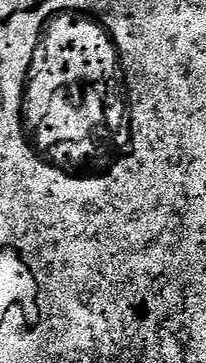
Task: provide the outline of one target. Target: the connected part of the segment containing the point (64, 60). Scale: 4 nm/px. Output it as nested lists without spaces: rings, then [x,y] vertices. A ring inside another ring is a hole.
[[[64,18],[56,24],[50,24],[48,32],[33,35],[36,40],[36,74],[32,82],[32,90],[28,94],[28,106],[20,121],[26,127],[26,137],[31,138],[36,134],[36,120],[40,120],[46,112],[48,100],[52,100],[52,94],[56,88],[76,82],[76,80],[94,80],[102,78],[102,82],[114,82],[114,88],[118,84],[118,58],[112,48],[113,37],[106,28],[100,24],[94,24],[90,18]],[[26,116],[28,121],[26,122]]]

